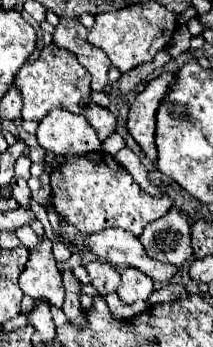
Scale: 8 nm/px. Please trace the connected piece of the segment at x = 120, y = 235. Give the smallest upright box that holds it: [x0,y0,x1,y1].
[60,220,178,284]

